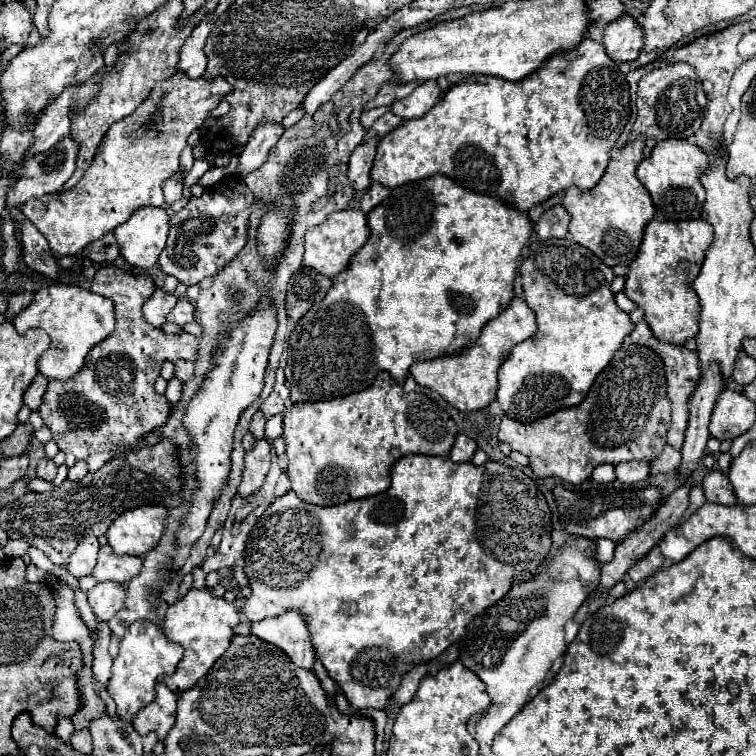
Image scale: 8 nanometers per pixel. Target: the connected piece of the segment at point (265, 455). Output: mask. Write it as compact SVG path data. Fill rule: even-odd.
M261 438L257 440L257 444L253 446L253 450L249 450L245 454L245 468L243 468L243 480L239 484L239 494L243 498L247 498L249 494L257 492L269 472L269 464L271 464L271 444Z

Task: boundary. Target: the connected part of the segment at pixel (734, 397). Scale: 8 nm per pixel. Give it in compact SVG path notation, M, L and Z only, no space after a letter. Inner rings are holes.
M725 388L711 416L709 432L717 440L735 440L755 422L755 402L747 400L739 390Z

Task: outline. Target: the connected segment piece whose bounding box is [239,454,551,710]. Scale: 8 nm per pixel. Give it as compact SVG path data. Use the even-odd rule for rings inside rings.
M403 456L395 462L391 468L391 486L385 494L381 496L371 496L363 500L351 500L345 504L321 508L313 504L305 504L295 492L287 492L281 498L275 498L265 514L257 520L255 530L249 534L249 542L245 544L245 574L249 578L251 586L251 596L243 602L239 608L249 622L263 620L267 616L277 616L283 612L283 608L295 608L301 612L311 644L315 648L315 654L323 662L327 674L335 680L335 684L341 688L345 694L347 702L351 704L353 710L363 710L363 708L385 708L389 702L389 696L397 690L401 678L411 670L413 664L429 662L437 658L441 652L445 652L451 644L459 642L465 636L467 624L481 614L485 608L501 600L509 586L513 584L515 572L529 570L535 572L539 564L545 560L547 552L551 550L551 514L549 506L545 502L545 496L537 488L537 484L519 468L511 468L499 462L487 462L485 466L475 466L471 462L465 464L455 464L447 458L437 458L437 456ZM293 541L293 558L285 558L285 545Z

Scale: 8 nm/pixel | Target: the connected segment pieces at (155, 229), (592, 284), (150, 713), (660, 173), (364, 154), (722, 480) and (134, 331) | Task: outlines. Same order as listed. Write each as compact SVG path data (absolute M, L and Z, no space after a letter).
M145 206L133 212L129 222L115 228L121 256L137 268L149 270L157 264L169 234L169 214L163 208Z
M559 238L537 240L537 242L529 244L529 246L527 246L527 256L525 256L525 260L523 260L523 274L521 274L521 276L523 276L525 302L529 304L529 308L535 310L535 316L537 316L537 332L535 332L531 338L527 338L525 342L517 344L517 346L511 350L511 354L507 356L507 360L501 364L501 368L499 368L497 402L499 402L501 410L503 410L509 418L513 418L513 420L517 420L517 422L533 422L533 420L545 418L545 416L549 416L549 414L553 414L553 412L557 412L557 410L563 410L563 408L569 408L569 406L577 406L577 404L587 396L587 392L589 392L593 380L597 378L597 374L605 368L605 364L609 364L609 360L613 358L613 354L621 348L623 338L625 338L627 334L631 334L631 330L633 330L633 322L629 320L629 314L623 312L623 310L615 304L615 300L613 300L613 292L611 292L609 286L607 286L607 284L611 284L613 278L615 278L613 268L605 266L593 252L589 252L589 250L583 248L583 246L579 246L579 244L573 242L571 238L563 238L563 240L559 240Z
M157 682L153 704L145 706L143 710L137 712L137 716L133 716L133 728L141 736L155 732L157 738L163 740L175 724L175 710L177 710L177 694L169 690L163 682Z
M665 140L659 142L651 156L645 158L637 168L637 178L649 190L655 204L657 220L693 220L701 218L705 190L701 186L699 176L709 166L709 156L695 144L687 140Z
M369 138L365 144L359 144L349 158L347 176L353 182L355 190L367 190L369 184L371 184L369 170L371 170L373 160L375 160L377 142L379 142L379 138Z
M717 470L707 472L703 480L703 490L705 490L707 502L717 502L725 506L733 506L733 502L737 502L733 486L723 472L717 472Z
M103 266L97 270L91 292L101 294L109 300L113 300L115 306L115 330L97 346L91 348L87 354L87 362L69 380L49 380L47 394L39 406L43 422L51 428L53 440L57 442L59 450L67 454L65 464L71 468L77 460L85 460L89 454L95 452L111 452L115 448L123 448L123 454L137 448L137 444L155 428L163 426L169 418L169 402L165 396L159 396L153 388L155 380L159 378L161 364L165 360L175 362L179 358L183 360L197 360L197 336L191 336L183 332L183 342L179 342L179 336L165 334L161 328L155 328L147 324L141 316L141 306L145 300L151 298L155 292L155 282L149 274L133 274L129 270L117 268L117 266Z

